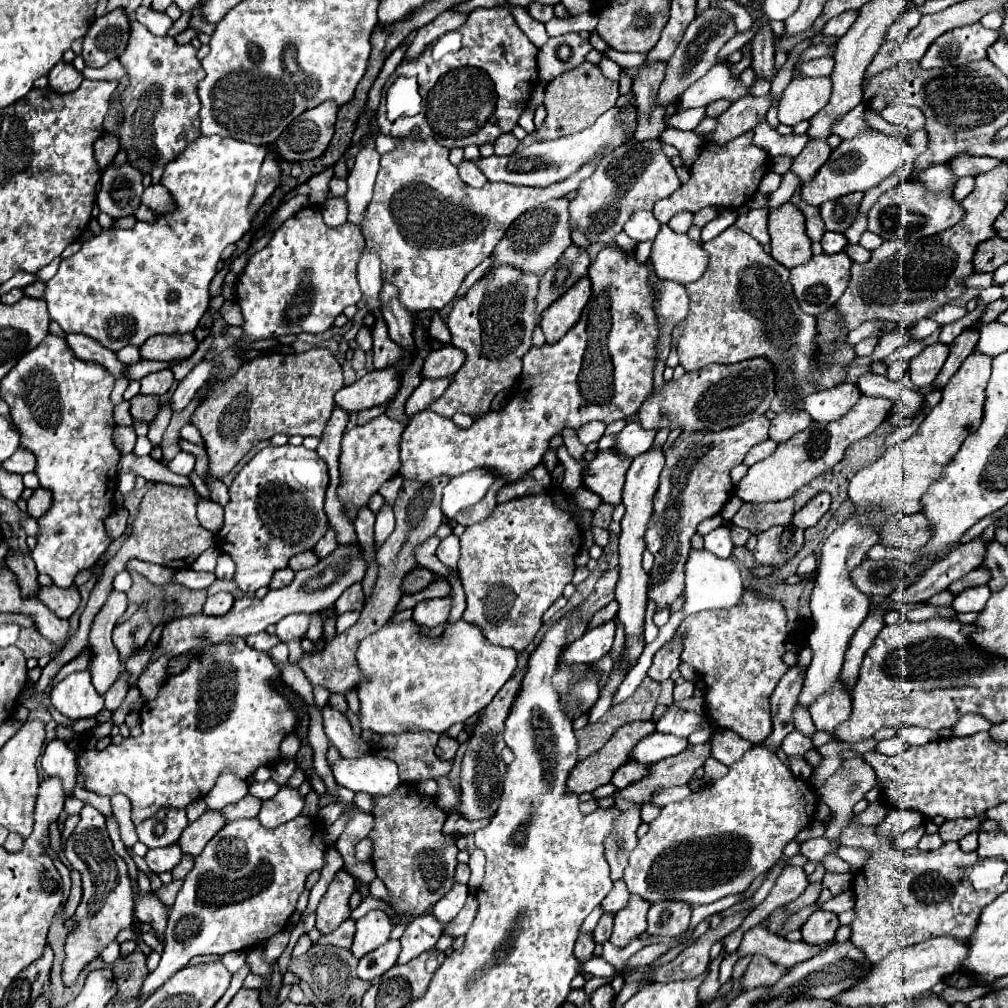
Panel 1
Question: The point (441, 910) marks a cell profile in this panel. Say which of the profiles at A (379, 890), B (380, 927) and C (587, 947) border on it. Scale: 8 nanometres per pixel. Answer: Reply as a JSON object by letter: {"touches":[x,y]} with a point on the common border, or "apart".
{"A":"apart","B":"apart","C":"apart"}

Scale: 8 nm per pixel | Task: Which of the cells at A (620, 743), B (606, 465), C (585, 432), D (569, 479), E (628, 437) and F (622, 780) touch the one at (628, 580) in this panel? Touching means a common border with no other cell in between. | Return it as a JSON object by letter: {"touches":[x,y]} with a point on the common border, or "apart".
{"A":"apart","B":{"touches":[624,481]},"C":"apart","D":"apart","E":{"touches":[641,454]},"F":"apart"}

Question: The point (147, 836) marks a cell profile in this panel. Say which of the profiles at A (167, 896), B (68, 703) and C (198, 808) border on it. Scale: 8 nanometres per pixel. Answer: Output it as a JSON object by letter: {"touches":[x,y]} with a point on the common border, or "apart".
{"A":"apart","B":"apart","C":{"touches":[186,815]}}

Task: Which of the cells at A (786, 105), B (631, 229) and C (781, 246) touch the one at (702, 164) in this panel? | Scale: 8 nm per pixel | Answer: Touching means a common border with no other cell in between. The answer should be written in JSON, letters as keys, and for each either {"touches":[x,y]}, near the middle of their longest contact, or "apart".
{"A":"apart","B":{"touches":[655,217]},"C":"apart"}

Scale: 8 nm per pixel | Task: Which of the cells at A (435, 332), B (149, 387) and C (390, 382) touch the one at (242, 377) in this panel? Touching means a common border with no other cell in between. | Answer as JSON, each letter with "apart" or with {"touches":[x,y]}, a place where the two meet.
{"A":"apart","B":"apart","C":{"touches":[334,395]}}

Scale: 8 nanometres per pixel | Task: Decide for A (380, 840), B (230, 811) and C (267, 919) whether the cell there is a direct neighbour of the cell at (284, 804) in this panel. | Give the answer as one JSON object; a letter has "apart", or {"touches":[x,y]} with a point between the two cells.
{"A":"apart","B":{"touches":[259,810]},"C":{"touches":[278,825]}}

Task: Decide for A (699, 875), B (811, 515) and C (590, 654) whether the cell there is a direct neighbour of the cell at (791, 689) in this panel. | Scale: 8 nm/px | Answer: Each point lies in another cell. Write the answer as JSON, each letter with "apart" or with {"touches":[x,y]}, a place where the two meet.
{"A":{"touches":[766,748]},"B":"apart","C":"apart"}

